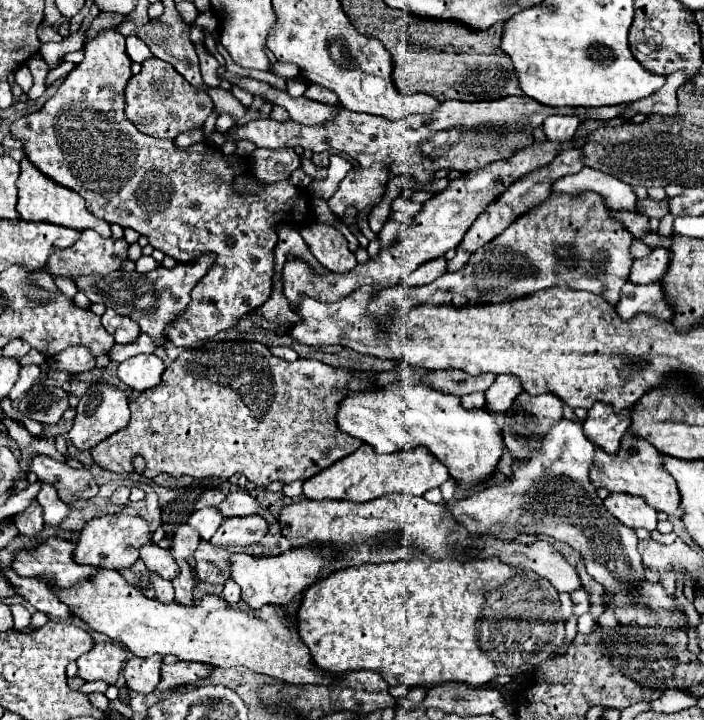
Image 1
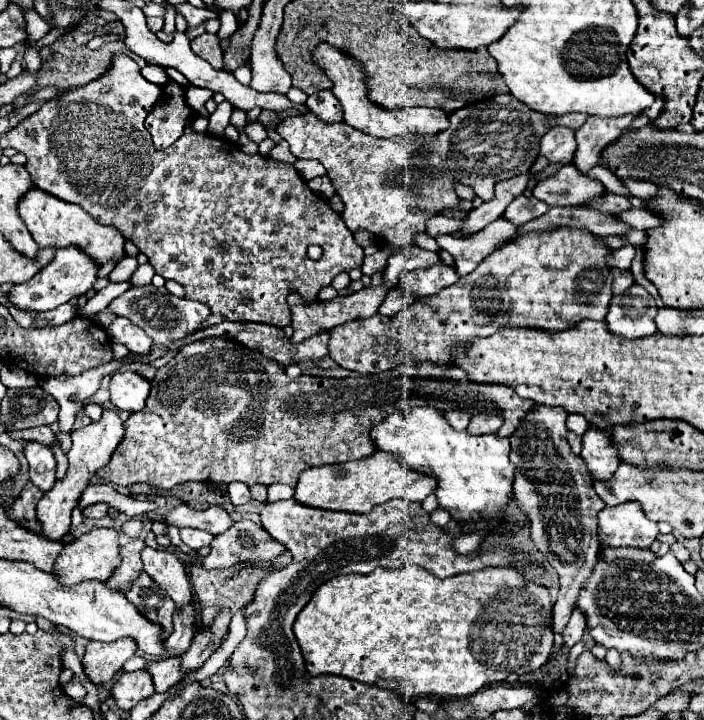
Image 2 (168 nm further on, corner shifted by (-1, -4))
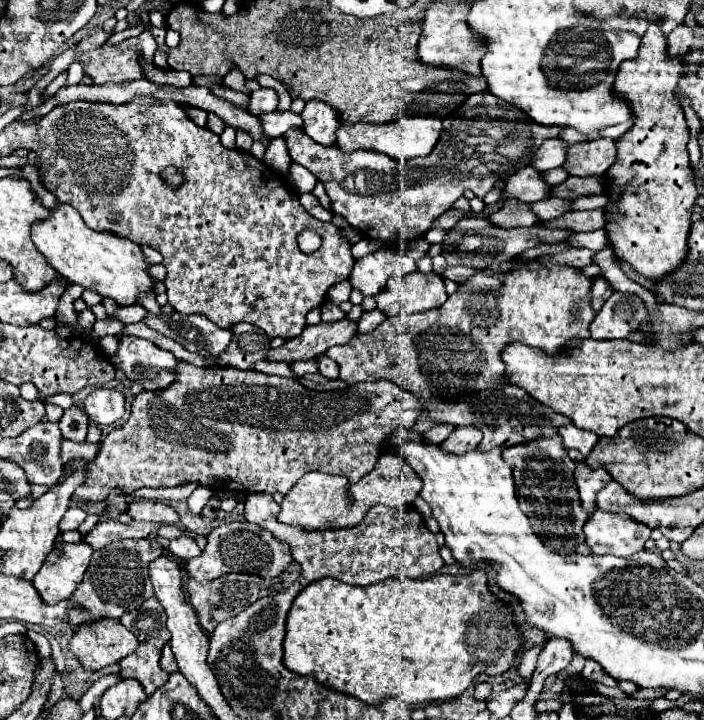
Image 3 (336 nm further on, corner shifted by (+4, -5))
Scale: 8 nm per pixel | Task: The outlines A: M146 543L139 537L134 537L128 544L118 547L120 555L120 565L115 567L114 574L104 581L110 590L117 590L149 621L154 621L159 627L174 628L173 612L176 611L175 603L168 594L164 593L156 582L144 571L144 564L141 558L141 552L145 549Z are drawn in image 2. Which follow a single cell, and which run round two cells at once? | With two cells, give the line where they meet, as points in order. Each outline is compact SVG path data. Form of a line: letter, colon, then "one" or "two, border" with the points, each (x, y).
A: two, border (143, 570), (131, 583), (130, 588), (124, 595)

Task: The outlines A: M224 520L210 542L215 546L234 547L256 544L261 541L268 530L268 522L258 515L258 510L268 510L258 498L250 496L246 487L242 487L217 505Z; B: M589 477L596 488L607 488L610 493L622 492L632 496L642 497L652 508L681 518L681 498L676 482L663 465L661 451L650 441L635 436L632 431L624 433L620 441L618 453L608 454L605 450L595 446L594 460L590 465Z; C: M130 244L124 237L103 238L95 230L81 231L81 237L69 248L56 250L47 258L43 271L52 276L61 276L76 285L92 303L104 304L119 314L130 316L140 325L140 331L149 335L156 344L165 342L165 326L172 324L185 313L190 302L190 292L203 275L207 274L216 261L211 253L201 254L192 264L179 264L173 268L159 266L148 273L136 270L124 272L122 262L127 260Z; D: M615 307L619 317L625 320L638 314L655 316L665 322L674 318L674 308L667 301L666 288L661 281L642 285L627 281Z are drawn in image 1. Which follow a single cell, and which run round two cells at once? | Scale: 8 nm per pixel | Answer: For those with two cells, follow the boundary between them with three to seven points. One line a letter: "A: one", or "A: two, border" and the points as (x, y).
A: two, border (257, 514), (240, 516), (224, 517)
B: one
C: two, border (120, 270), (117, 269), (103, 275), (99, 275), (96, 272), (81, 273), (72, 279)
D: one

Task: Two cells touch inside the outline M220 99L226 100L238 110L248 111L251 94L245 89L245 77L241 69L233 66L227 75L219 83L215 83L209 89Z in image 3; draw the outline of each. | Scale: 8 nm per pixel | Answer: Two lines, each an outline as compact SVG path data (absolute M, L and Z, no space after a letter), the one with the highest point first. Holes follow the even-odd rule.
M237 66L230 68L230 71L228 71L221 83L223 83L226 87L230 87L230 89L249 94L249 92L245 89L245 77L241 69L237 68Z
M214 82L209 90L211 91L211 94L226 100L226 102L231 103L231 106L235 106L238 110L248 111L251 96L250 93L246 94L241 91L230 89L230 87L226 87L221 82Z

